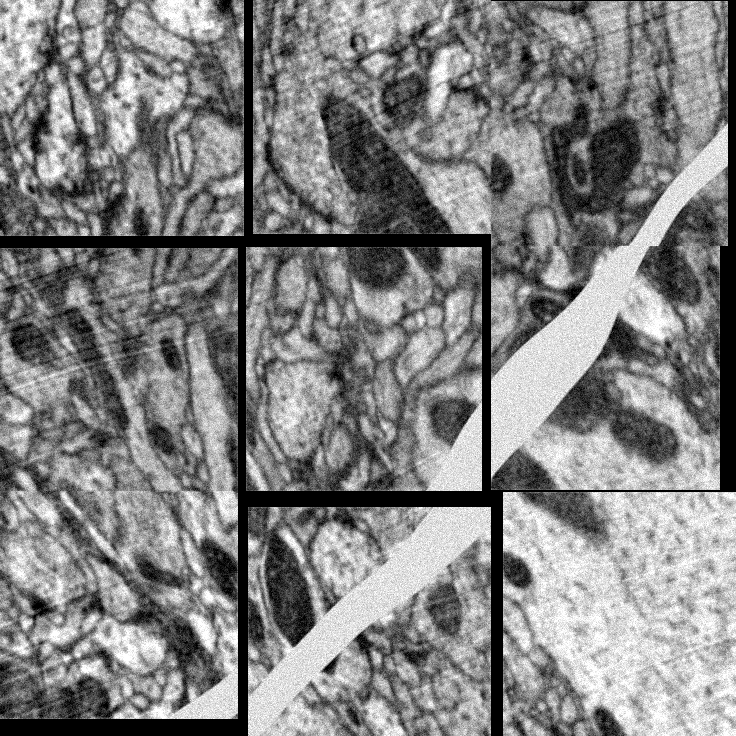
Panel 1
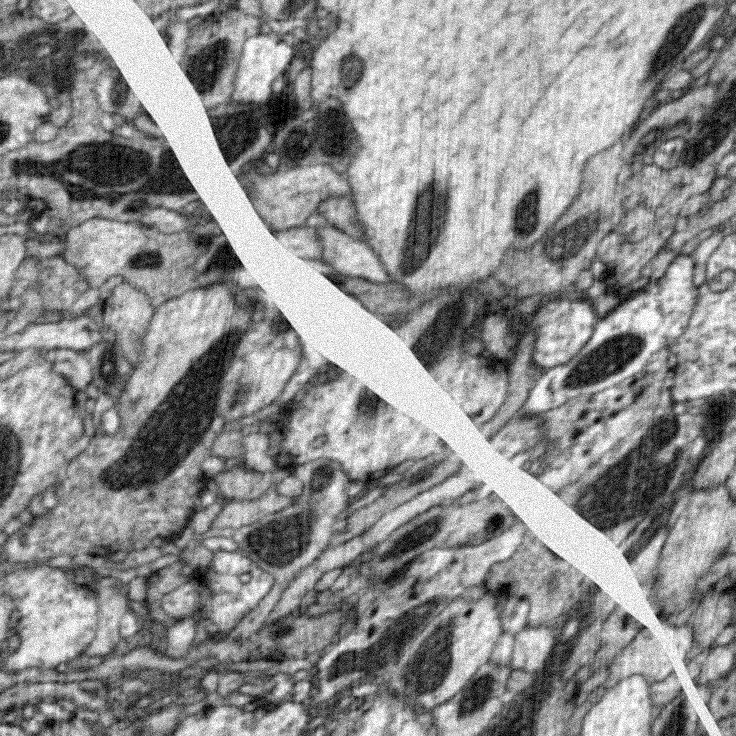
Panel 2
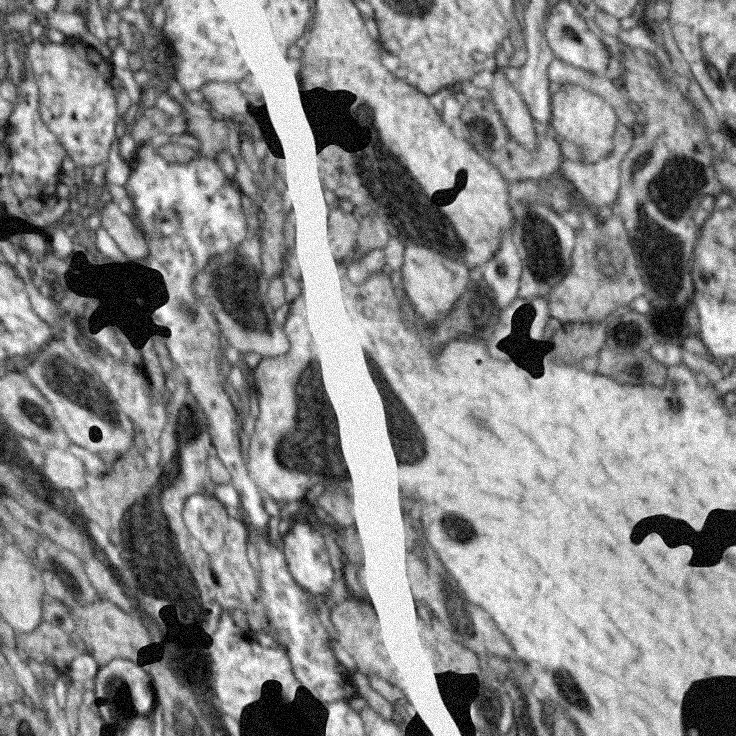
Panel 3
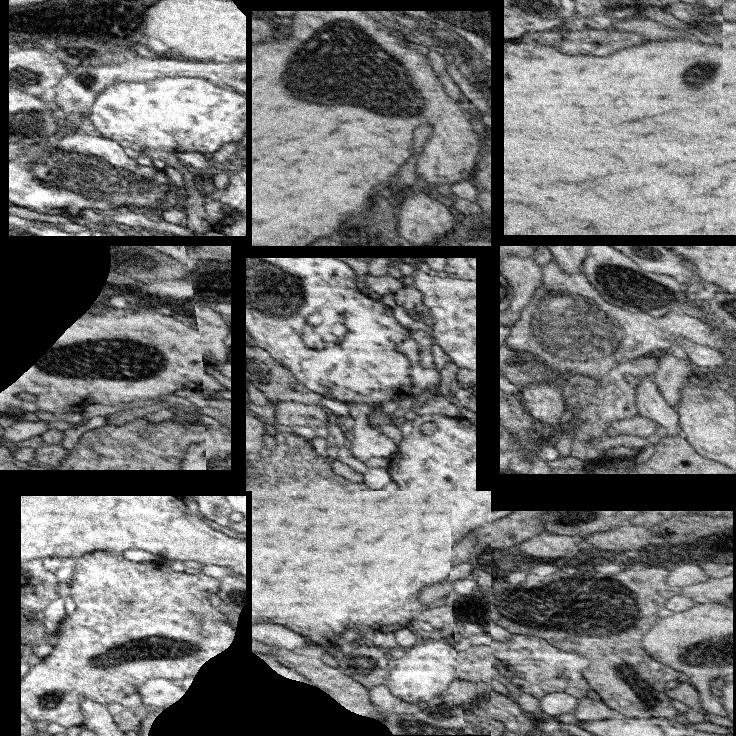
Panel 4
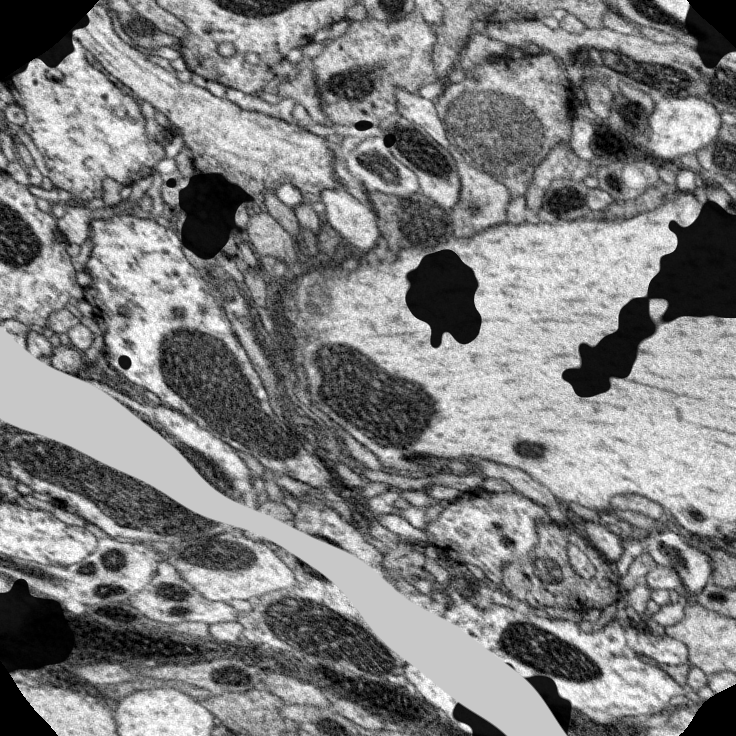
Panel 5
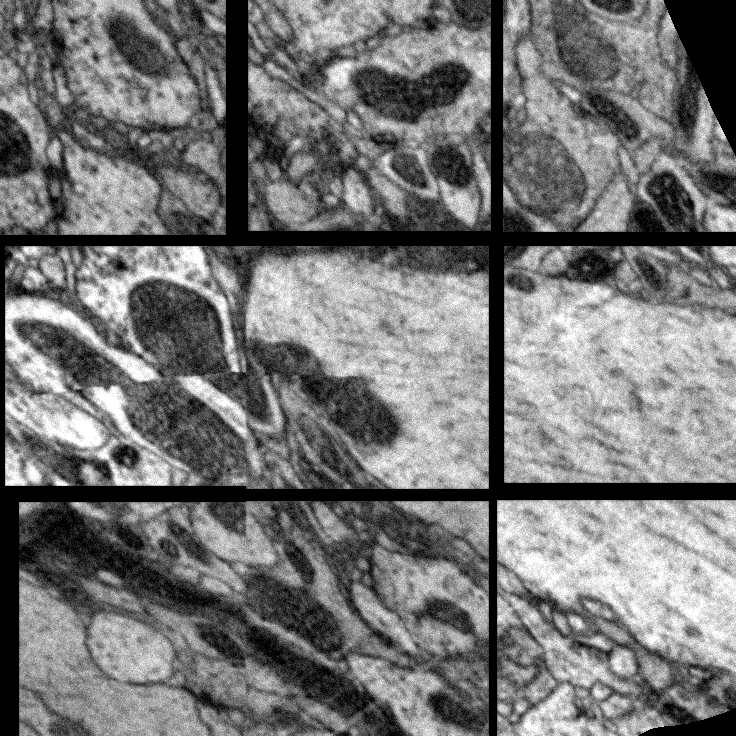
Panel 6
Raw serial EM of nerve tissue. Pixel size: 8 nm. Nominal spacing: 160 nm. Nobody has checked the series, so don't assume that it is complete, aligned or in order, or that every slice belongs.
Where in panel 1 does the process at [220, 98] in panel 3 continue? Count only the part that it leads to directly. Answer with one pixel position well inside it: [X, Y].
[144, 31]

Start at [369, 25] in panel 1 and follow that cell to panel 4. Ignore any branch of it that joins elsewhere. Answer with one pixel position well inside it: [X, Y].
[133, 621]

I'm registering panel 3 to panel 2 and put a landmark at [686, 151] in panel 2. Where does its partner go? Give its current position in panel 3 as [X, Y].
[489, 712]

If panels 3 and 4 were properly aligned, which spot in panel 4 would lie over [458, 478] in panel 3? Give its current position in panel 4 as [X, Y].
[733, 92]

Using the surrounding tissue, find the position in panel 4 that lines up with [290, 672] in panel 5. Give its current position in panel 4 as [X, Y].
[595, 558]

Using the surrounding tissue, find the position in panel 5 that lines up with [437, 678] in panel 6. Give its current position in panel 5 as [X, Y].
[522, 620]

